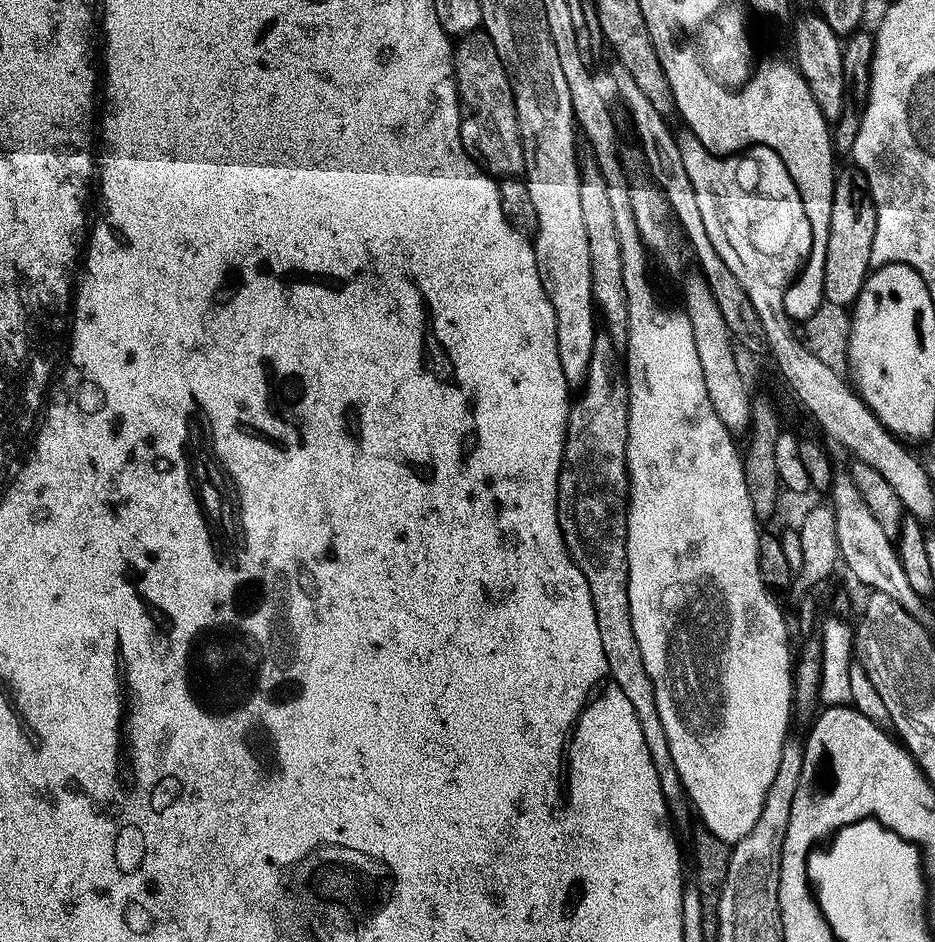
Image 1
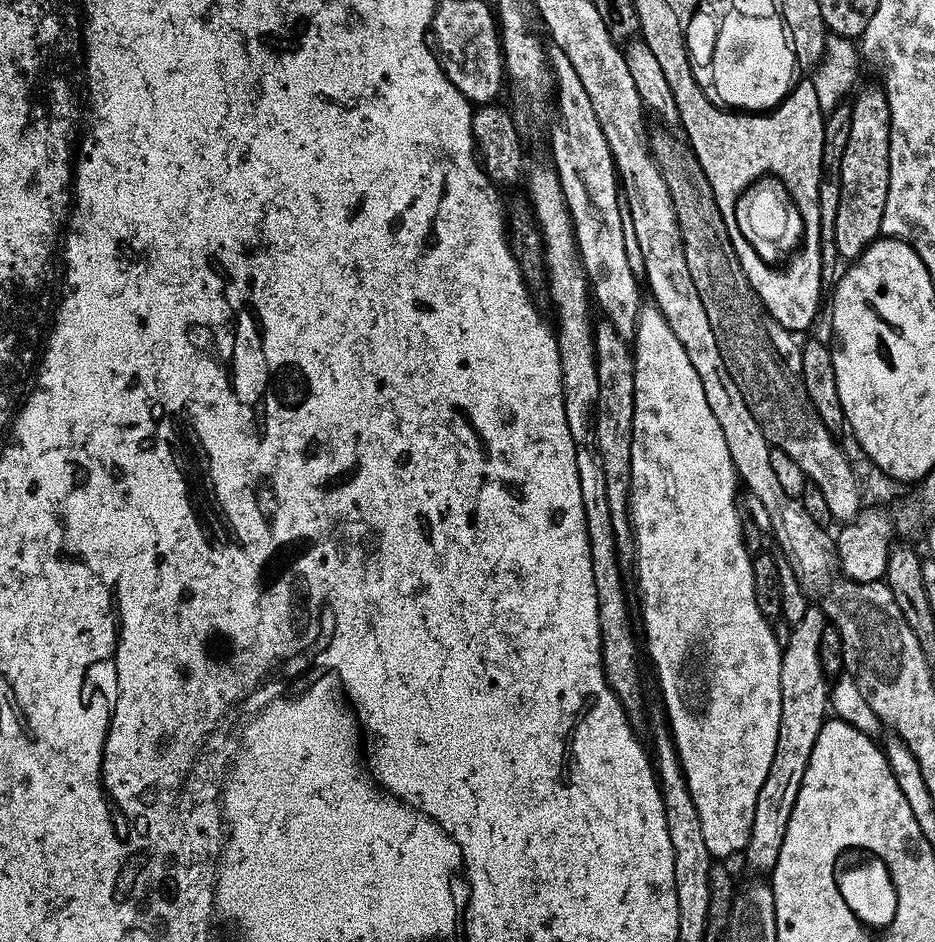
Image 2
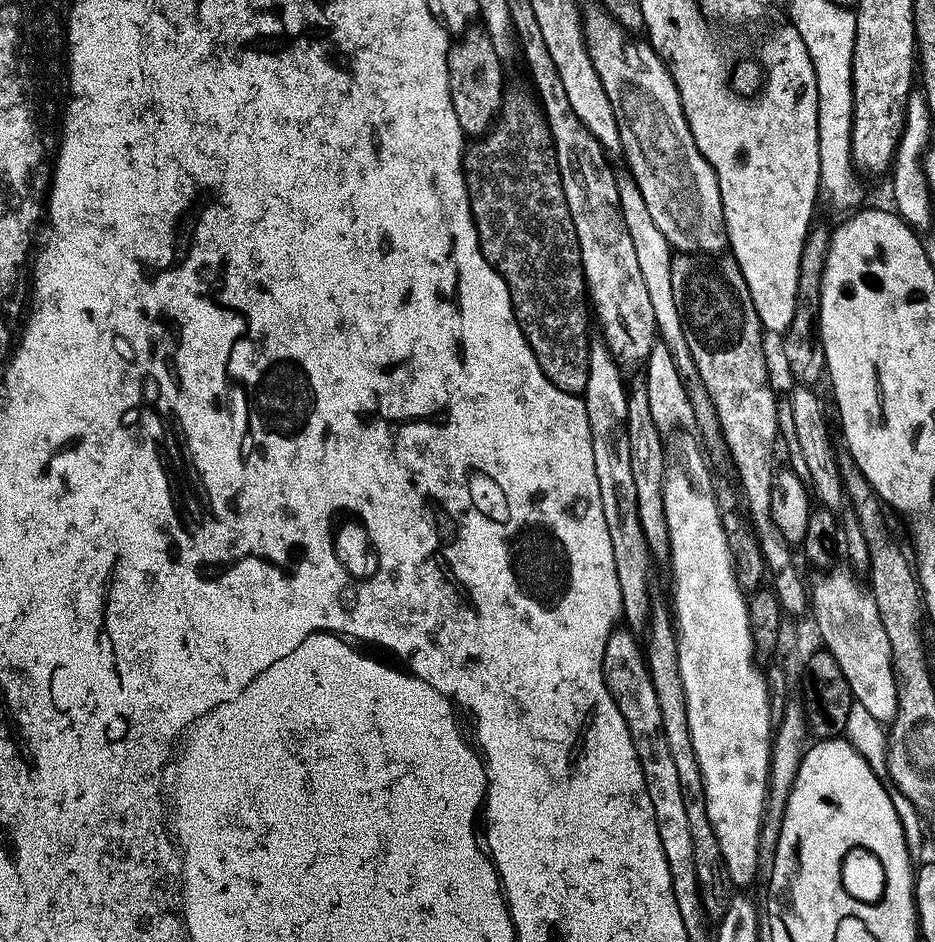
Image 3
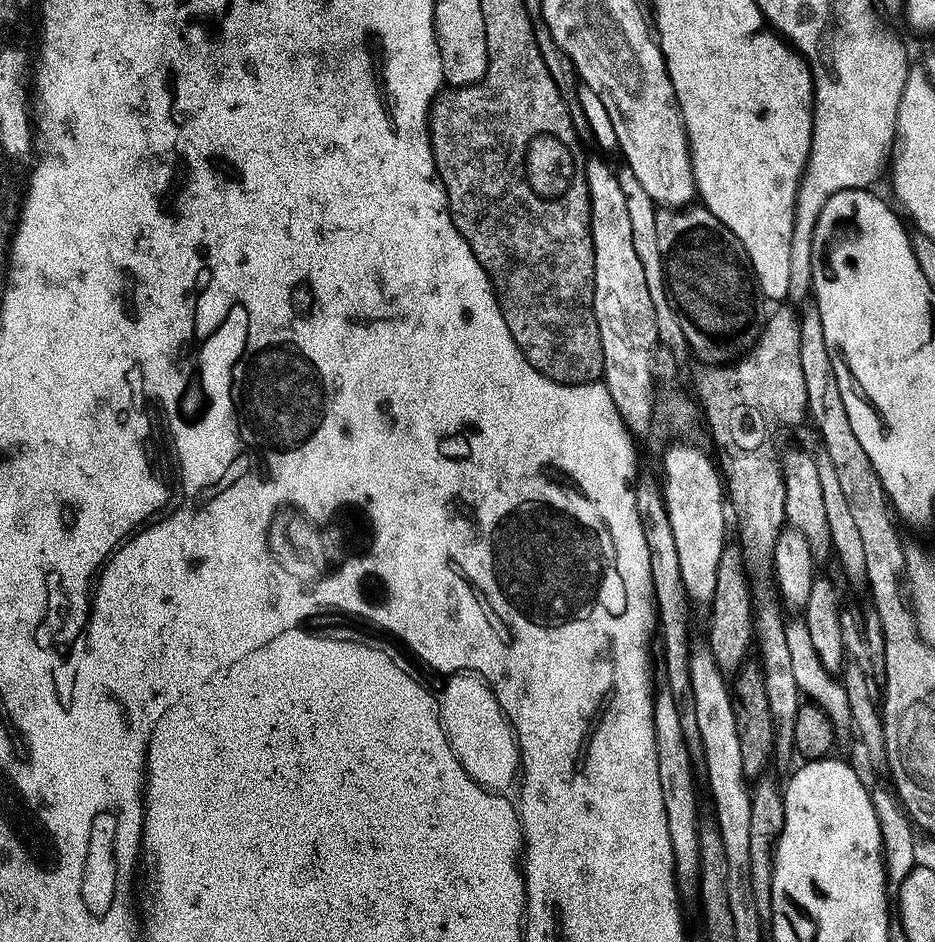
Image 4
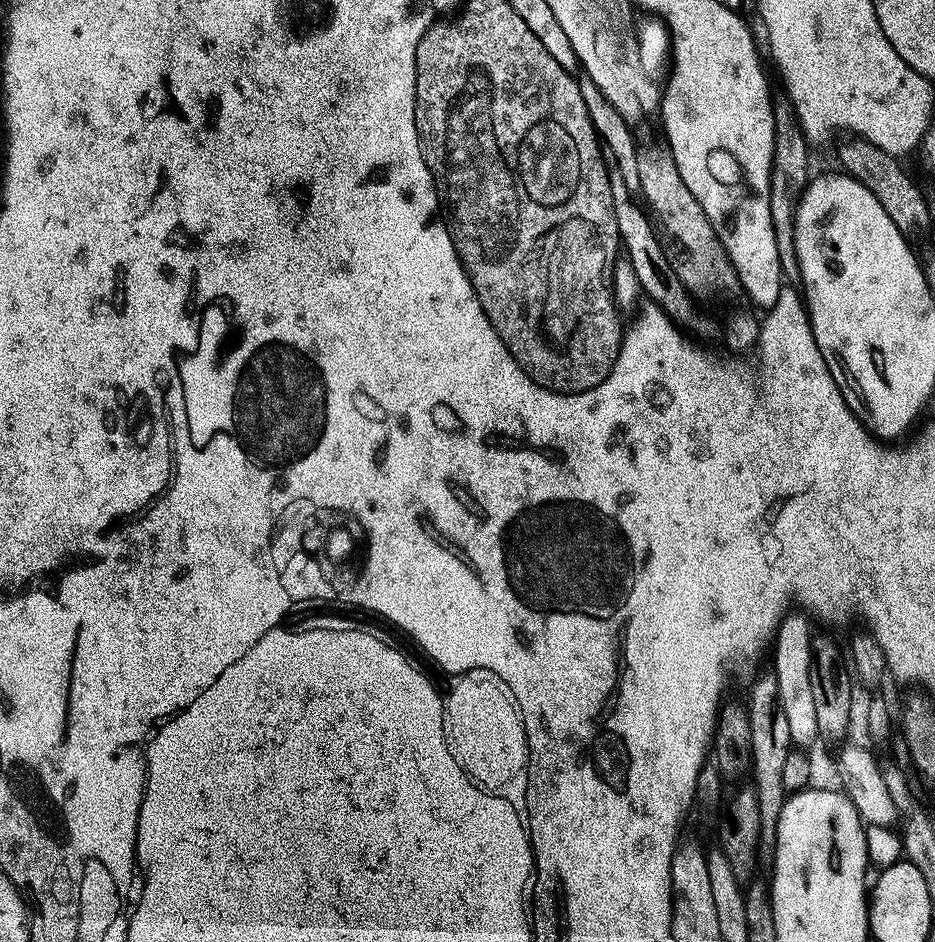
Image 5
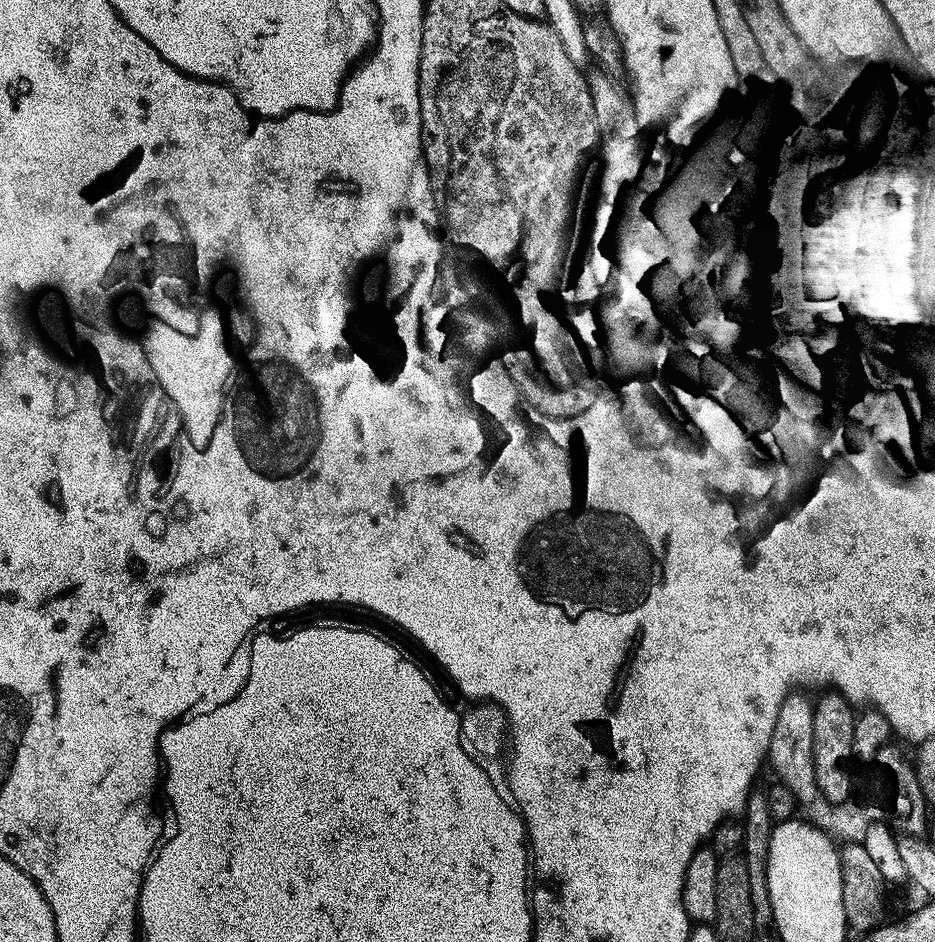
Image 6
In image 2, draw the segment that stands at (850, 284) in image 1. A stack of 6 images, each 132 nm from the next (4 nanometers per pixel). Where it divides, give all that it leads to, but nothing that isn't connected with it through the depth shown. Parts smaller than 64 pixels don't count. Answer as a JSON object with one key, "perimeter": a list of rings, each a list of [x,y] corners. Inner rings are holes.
{"perimeter":[[[883,89],[866,90],[852,102],[850,138],[846,142],[846,155],[842,158],[842,202],[838,204],[834,242],[838,242],[841,261],[852,262],[866,251],[881,235],[882,214],[886,210],[886,194],[890,186],[890,106]]]}

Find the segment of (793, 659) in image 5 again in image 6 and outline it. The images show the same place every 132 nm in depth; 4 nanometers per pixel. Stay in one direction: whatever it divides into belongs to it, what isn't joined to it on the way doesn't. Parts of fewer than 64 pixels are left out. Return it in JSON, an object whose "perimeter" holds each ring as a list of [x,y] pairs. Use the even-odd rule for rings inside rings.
{"perimeter":[[[790,694],[782,702],[778,710],[778,719],[774,722],[774,734],[770,734],[770,746],[766,757],[767,767],[772,767],[772,772],[777,781],[786,786],[794,794],[797,805],[803,806],[821,797],[818,790],[818,778],[814,778],[814,714],[812,713],[813,701],[807,700],[807,695]]]}

